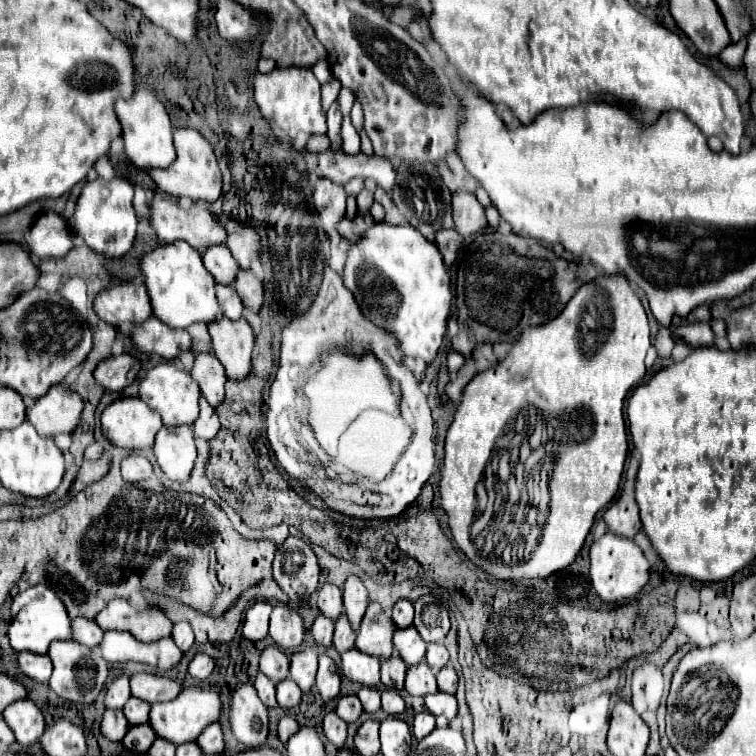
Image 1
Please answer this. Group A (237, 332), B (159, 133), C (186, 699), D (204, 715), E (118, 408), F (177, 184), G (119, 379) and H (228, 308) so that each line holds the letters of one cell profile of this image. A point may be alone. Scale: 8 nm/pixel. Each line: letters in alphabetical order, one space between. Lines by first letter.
A
B
C D
E
F
G
H

